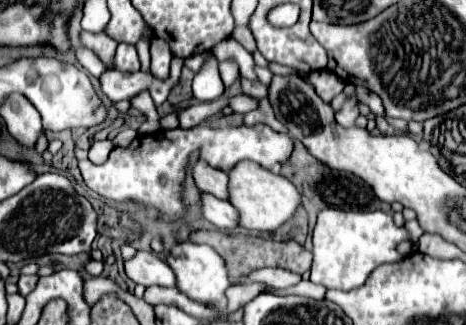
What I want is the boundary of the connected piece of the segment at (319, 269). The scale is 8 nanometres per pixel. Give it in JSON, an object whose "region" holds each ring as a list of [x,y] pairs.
{"region":[[[327,207],[319,213],[313,229],[313,263],[309,279],[327,289],[349,291],[361,287],[375,267],[401,259],[395,247],[405,239],[407,231],[393,225],[391,215],[383,211],[343,211]]]}

